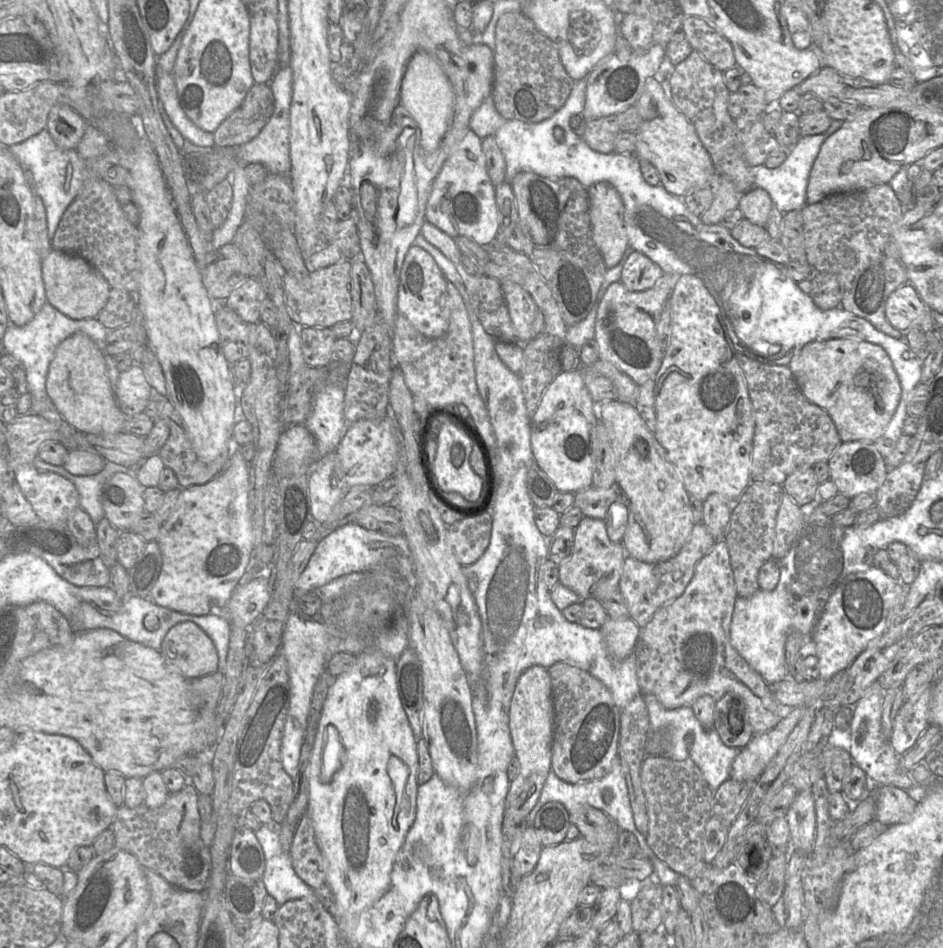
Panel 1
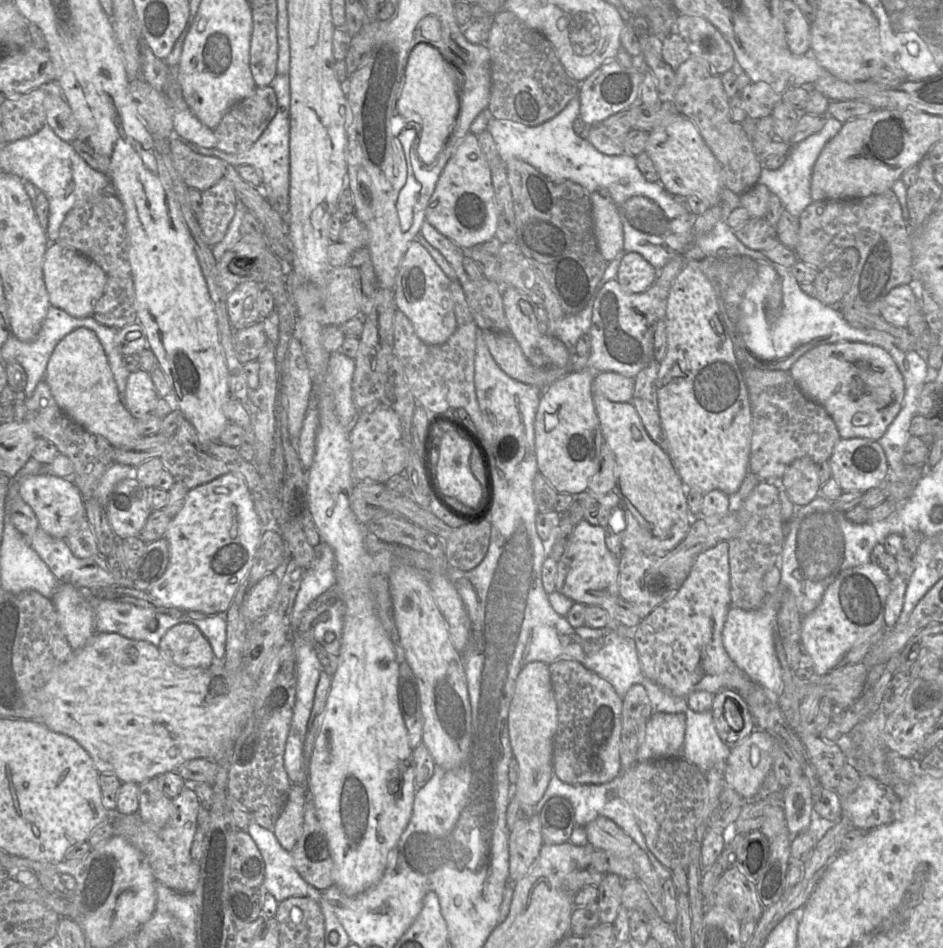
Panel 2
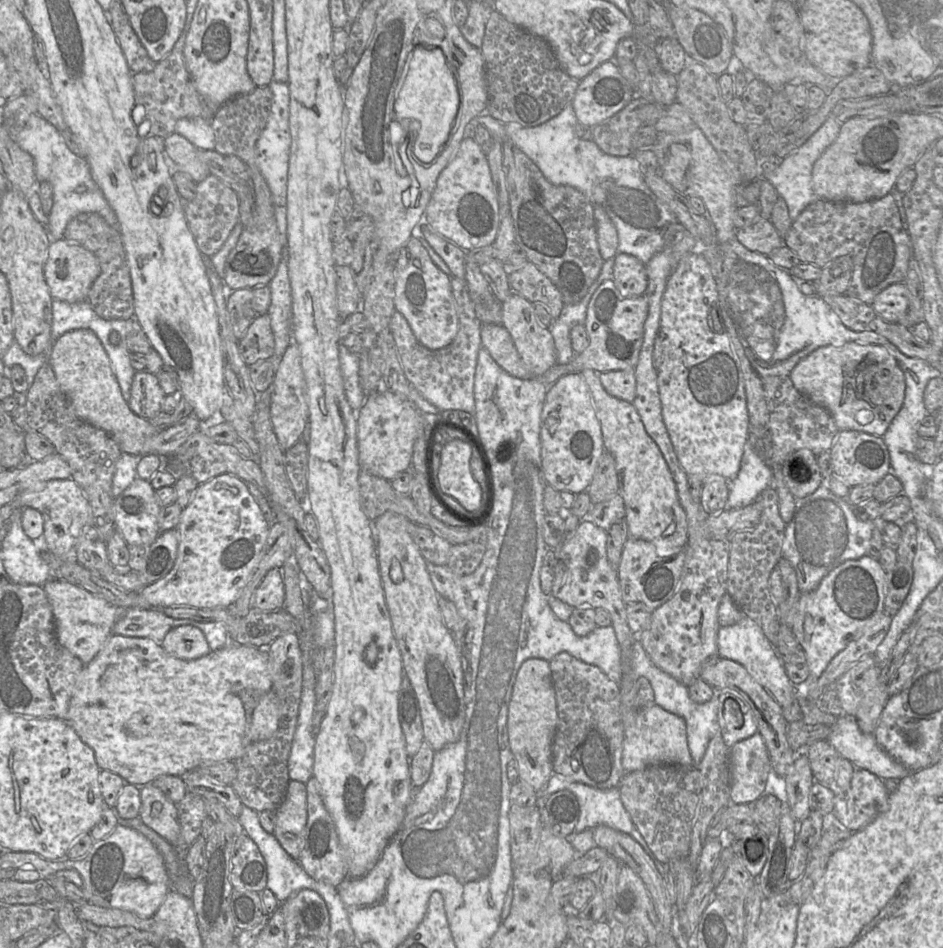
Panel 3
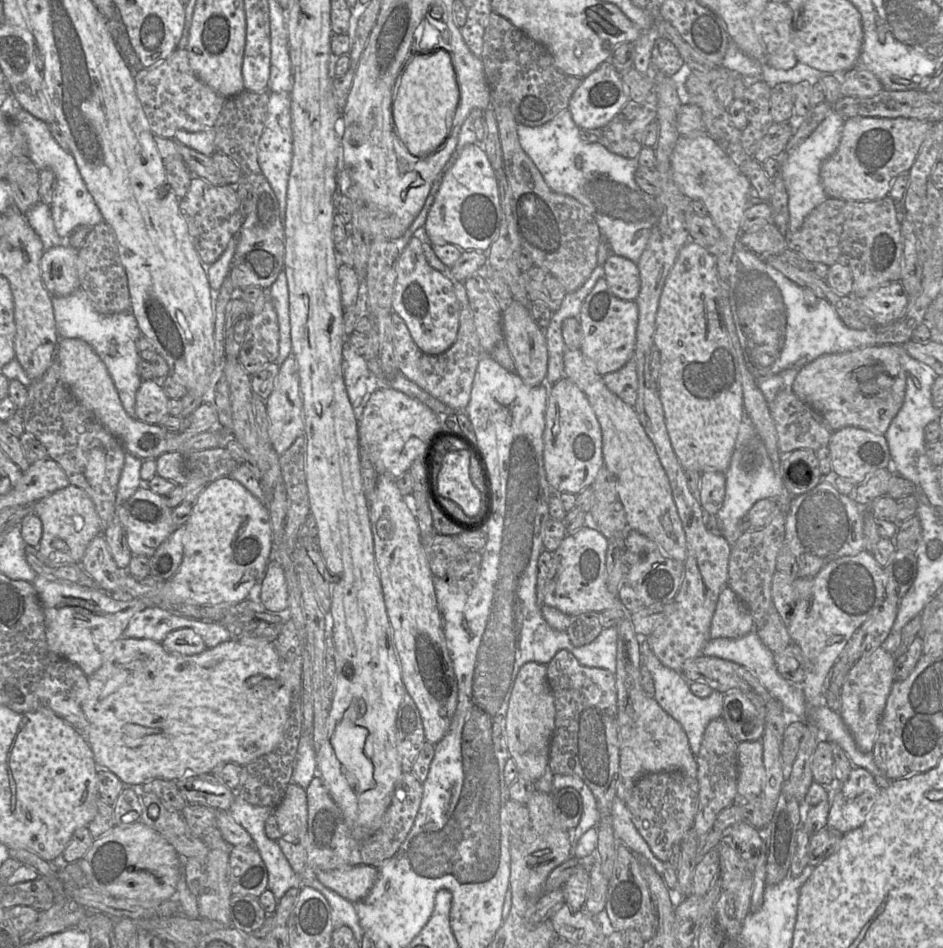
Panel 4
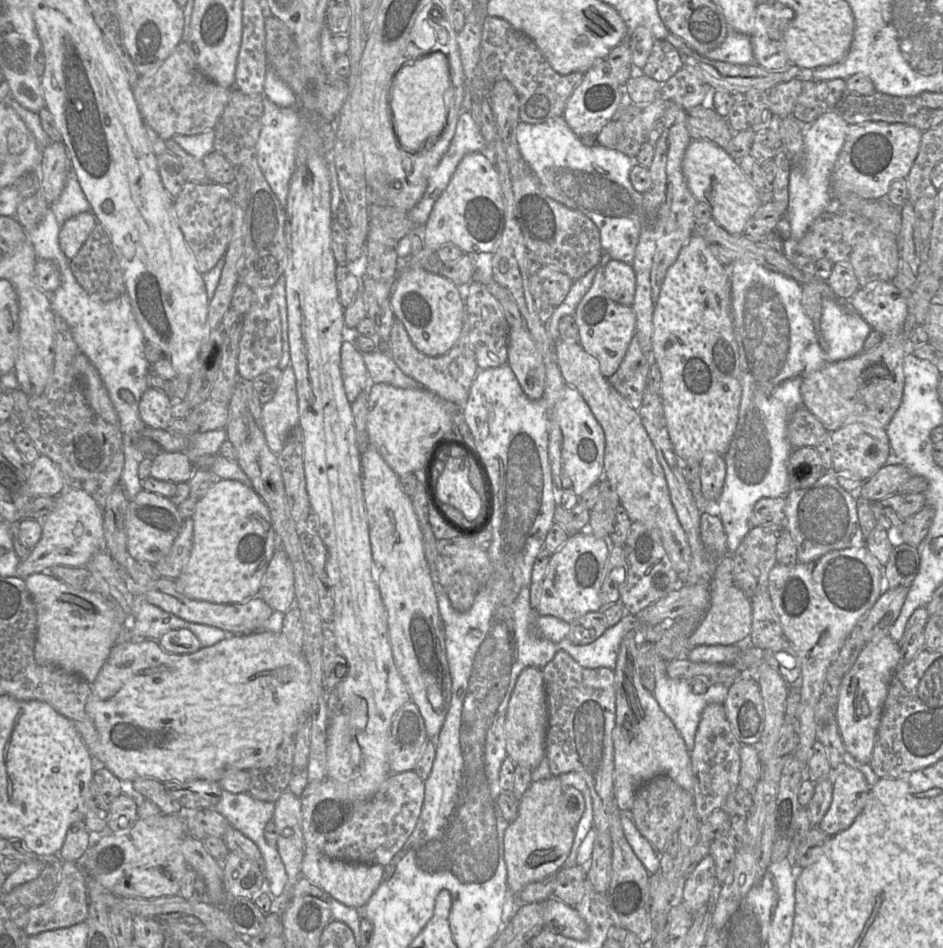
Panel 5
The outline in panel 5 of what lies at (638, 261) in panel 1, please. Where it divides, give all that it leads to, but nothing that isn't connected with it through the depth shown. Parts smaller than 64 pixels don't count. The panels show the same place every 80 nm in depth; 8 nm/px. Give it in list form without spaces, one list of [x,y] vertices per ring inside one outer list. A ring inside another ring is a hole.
[[[610,259],[603,268],[603,289],[618,304],[631,306],[635,294],[635,274],[631,265]]]

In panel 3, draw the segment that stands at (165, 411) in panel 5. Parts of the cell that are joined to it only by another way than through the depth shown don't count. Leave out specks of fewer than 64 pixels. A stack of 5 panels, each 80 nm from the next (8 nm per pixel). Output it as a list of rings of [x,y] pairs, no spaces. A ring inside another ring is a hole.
[[[147,371],[135,372],[128,401],[135,415],[146,420],[153,418],[161,411],[164,397],[156,375]]]

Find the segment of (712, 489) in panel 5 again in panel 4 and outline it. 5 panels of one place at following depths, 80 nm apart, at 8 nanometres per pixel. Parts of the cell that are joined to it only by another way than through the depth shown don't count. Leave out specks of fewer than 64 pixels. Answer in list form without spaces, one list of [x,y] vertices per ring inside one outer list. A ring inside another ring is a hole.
[[[705,471],[701,473],[699,502],[708,515],[716,516],[726,494],[725,473]]]

